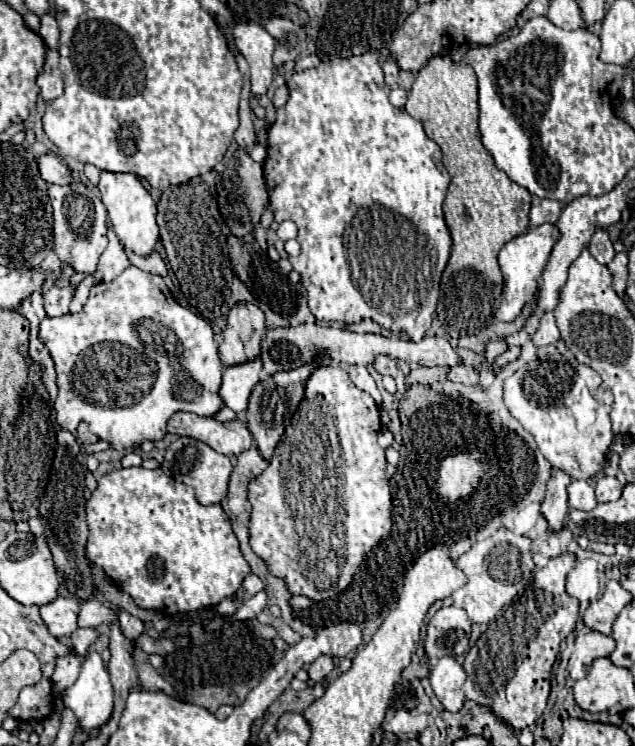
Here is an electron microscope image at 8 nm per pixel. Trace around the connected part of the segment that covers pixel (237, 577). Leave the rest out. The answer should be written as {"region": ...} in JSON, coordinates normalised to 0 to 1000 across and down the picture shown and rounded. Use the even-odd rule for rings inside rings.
{"region":[[[225,625],[181,627],[172,635],[159,638],[153,643],[153,654],[143,660],[143,668],[137,670],[137,705],[140,705],[140,727],[137,727],[140,751],[146,756],[153,756],[156,761],[162,761],[162,767],[184,783],[184,788],[194,791],[194,794],[200,794],[209,802],[209,807],[219,815],[228,815],[228,818],[247,818],[247,820],[257,820],[257,823],[294,823],[294,820],[310,820],[317,815],[342,812],[348,804],[364,802],[380,788],[386,772],[392,769],[392,756],[386,753],[386,748],[383,748],[383,743],[376,737],[376,724],[367,716],[364,700],[361,700],[357,689],[351,686],[351,681],[345,676],[335,676],[335,678],[313,676],[307,670],[304,654],[298,654],[294,649],[276,646],[254,627],[247,627],[247,630],[231,630]]]}

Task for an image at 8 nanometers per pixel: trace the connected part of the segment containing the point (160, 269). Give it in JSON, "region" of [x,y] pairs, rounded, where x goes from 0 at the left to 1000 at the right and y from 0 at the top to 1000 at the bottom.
{"region":[[[200,338],[200,343],[203,343],[203,351],[209,354],[209,357],[216,357],[216,359],[222,359],[222,362],[228,362],[228,365],[238,365],[238,367],[250,367],[250,370],[260,370],[263,367],[263,359],[260,359],[260,351],[257,351],[257,346],[247,340],[247,338],[241,338],[238,343],[216,343],[216,340],[209,340],[209,338]]]}

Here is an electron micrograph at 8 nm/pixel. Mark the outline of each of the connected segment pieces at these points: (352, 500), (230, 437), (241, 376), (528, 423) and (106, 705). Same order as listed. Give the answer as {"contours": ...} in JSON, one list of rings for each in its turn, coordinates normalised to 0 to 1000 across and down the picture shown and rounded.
{"contours":[[[[524,488],[502,491],[483,509],[480,534],[458,560],[458,576],[443,587],[424,625],[389,649],[398,678],[392,729],[420,756],[424,769],[449,777],[458,796],[512,804],[543,791],[569,753],[616,713],[616,654],[606,633],[606,606],[594,595],[600,576],[594,539],[565,523],[550,501]]],[[[279,552],[263,566],[263,579],[317,590],[329,595],[339,606],[357,611],[376,611],[398,595],[398,584],[389,574],[386,560],[380,558],[361,566],[342,566],[339,560],[310,558],[301,552]]],[[[411,483],[386,485],[376,491],[357,491],[351,496],[351,512],[345,520],[345,531],[354,544],[361,544],[367,552],[383,555],[389,550],[389,536],[398,523],[398,517],[408,512],[408,499],[414,488]]],[[[871,475],[836,488],[836,493],[830,491],[830,496],[814,496],[792,517],[802,552],[843,584],[852,609],[868,619],[868,625],[893,633],[899,641],[937,638],[950,627],[956,603],[965,592],[959,563],[965,528],[954,523],[948,536],[934,531],[946,513],[946,505],[928,491],[912,488],[906,480],[890,483],[883,475]]],[[[143,874],[131,885],[121,914],[90,941],[118,954],[128,979],[150,979],[172,965],[178,954],[178,920],[153,874]]]]}

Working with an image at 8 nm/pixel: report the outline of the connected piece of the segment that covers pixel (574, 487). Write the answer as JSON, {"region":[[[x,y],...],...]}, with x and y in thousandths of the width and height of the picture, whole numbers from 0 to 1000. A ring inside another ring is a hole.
{"region":[[[902,643],[896,649],[896,678],[909,684],[934,684],[940,678],[937,654],[921,643]]]}

